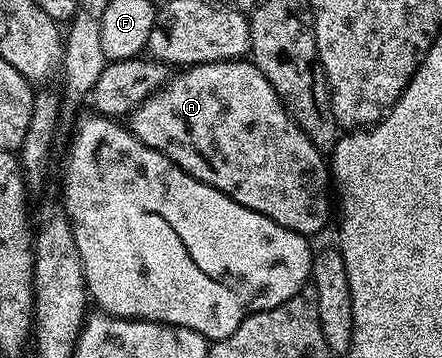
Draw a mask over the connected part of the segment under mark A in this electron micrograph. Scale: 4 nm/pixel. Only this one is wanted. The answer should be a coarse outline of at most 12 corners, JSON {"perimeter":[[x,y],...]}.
{"perimeter":[[251,60],[174,73],[128,115],[147,148],[296,234],[326,157]]}

